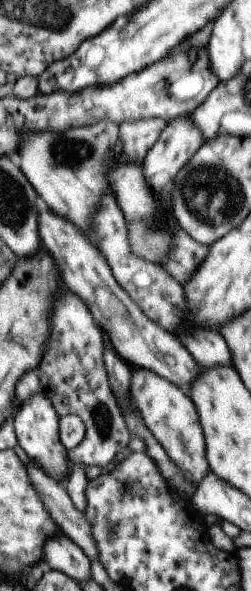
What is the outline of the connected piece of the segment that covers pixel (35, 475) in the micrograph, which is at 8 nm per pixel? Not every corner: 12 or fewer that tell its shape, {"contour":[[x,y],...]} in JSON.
{"contour":[[33,462],[23,465],[59,531],[90,560],[98,551],[64,486]]}

